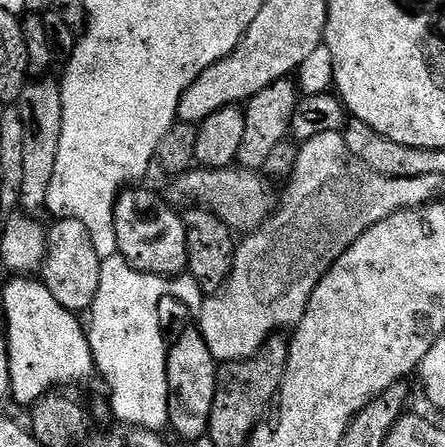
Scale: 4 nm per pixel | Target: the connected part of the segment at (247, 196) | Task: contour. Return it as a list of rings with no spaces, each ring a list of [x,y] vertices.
[[[232,165],[221,169],[192,169],[184,175],[174,176],[170,182],[167,191],[165,190],[165,198],[172,207],[212,211],[235,233],[256,231],[277,206],[277,191],[271,188],[274,187],[272,180],[267,179],[259,171],[250,171],[247,167]]]

